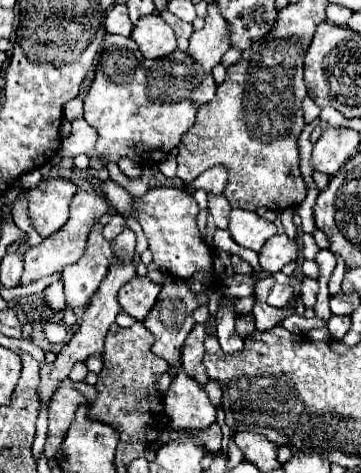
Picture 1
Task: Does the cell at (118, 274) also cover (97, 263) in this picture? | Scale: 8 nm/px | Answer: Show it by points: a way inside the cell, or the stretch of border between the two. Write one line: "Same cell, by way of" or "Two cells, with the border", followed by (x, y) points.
Two cells, with the border (85, 308), (88, 302), (91, 301), (91, 297), (97, 292), (101, 281), (108, 275), (113, 257)

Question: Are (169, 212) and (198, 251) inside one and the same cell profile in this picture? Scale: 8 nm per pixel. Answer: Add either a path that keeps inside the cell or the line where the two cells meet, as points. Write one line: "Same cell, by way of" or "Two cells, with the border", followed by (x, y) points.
Same cell, by way of (182, 233)

